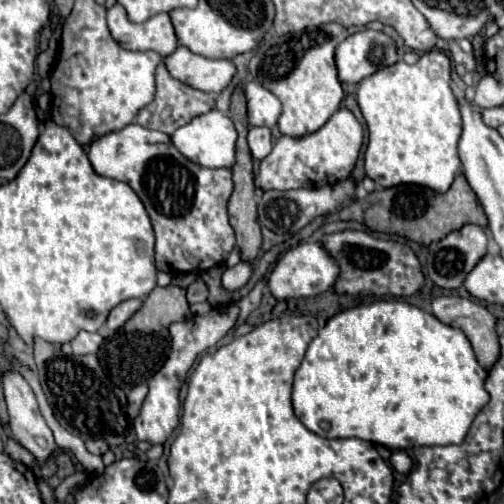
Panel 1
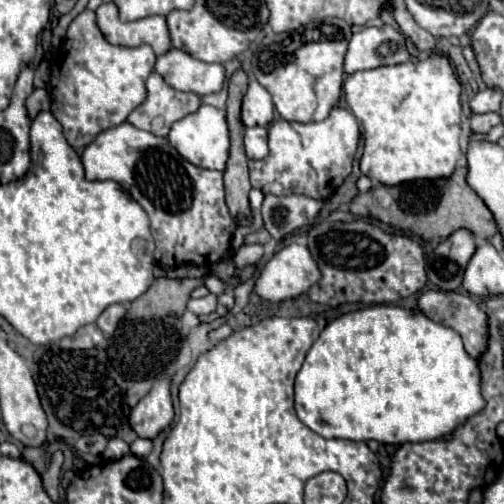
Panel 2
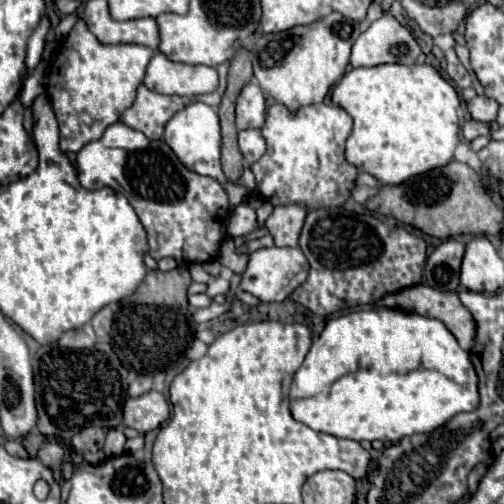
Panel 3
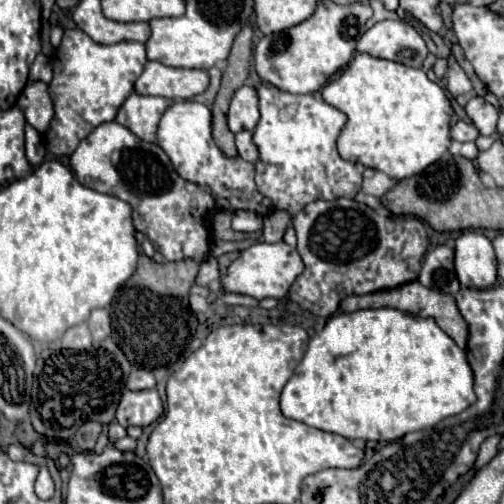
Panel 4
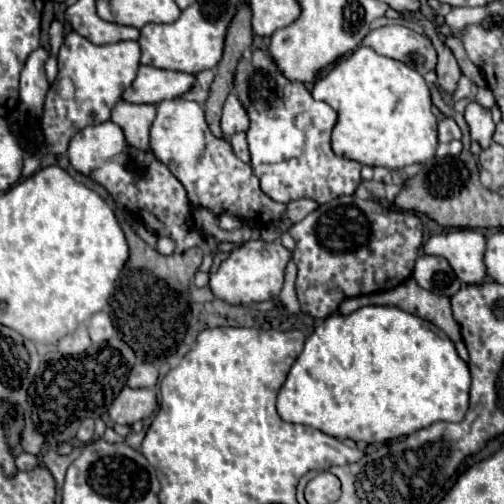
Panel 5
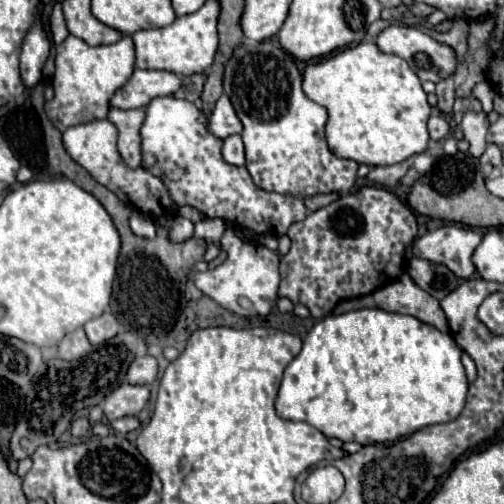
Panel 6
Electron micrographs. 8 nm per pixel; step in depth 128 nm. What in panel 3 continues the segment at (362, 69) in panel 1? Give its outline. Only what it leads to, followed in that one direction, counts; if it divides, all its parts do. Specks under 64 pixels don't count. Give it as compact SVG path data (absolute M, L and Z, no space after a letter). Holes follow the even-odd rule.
M388 12L370 24L366 32L358 36L352 46L350 64L354 68L378 66L378 64L414 64L420 56L420 46L412 34L396 22Z

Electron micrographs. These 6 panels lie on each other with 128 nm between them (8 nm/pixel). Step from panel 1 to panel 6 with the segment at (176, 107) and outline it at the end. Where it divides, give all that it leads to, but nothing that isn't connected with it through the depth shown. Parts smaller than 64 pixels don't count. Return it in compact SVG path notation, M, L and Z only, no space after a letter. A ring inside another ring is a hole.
M110 108L108 114L108 120L118 128L118 150L130 168L136 168L142 162L140 128L144 124L144 112L146 112L144 108L136 110Z

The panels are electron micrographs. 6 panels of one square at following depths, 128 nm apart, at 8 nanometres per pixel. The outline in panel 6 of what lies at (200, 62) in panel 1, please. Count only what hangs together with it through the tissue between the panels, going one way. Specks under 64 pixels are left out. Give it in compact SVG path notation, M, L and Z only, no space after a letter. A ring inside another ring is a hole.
M134 70L132 78L126 86L122 86L110 106L130 110L130 108L144 108L150 104L152 98L158 96L172 96L180 90L182 78L174 72L158 72L158 70Z

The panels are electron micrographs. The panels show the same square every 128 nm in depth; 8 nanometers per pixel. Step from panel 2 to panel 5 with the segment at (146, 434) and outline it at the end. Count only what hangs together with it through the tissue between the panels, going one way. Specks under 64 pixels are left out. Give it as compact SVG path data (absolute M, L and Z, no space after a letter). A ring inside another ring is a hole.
M124 386L114 404L108 410L108 416L116 424L134 424L152 416L156 410L156 394L150 388L128 388Z

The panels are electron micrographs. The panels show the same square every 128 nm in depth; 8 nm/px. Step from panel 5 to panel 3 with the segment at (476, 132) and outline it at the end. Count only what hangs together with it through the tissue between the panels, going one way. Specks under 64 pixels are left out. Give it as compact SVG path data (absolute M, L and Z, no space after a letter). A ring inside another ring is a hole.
M474 96L468 102L468 110L472 118L478 122L492 122L496 120L496 114L498 114L498 102L486 96Z

